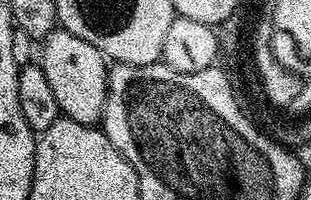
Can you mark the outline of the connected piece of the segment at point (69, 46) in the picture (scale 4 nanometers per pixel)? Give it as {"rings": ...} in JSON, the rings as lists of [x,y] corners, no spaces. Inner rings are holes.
{"rings":[[[63,28],[51,30],[42,40],[41,46],[44,47],[41,50],[39,47],[38,64],[42,72],[46,72],[46,81],[58,100],[61,115],[78,124],[96,126],[103,119],[108,95],[110,66],[104,53],[94,48],[94,44],[86,44],[86,40],[66,32]]]}

